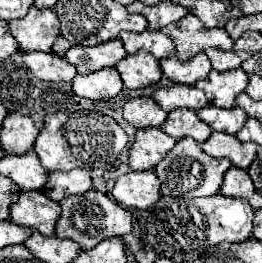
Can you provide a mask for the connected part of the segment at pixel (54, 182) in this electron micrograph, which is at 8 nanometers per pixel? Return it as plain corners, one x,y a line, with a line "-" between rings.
70,170
70,172
52,172
46,186
42,188
42,192
50,200
60,202
66,196
84,194
90,188
92,188
92,178
90,178
88,170

